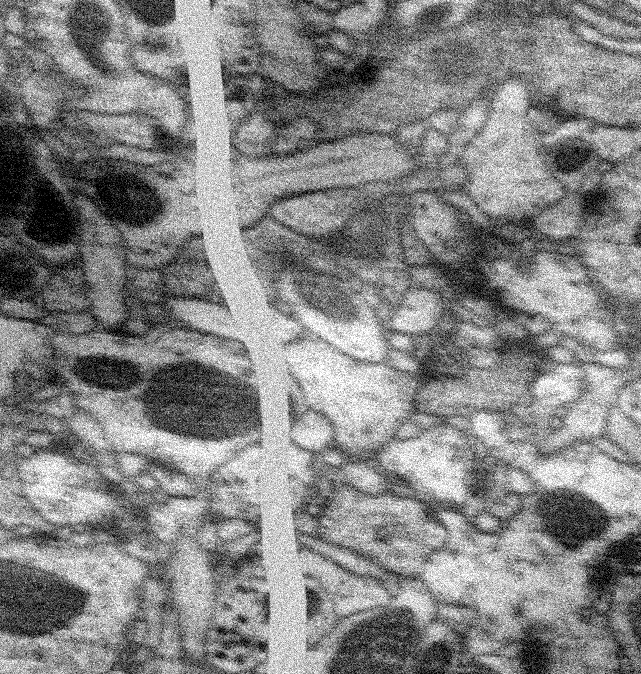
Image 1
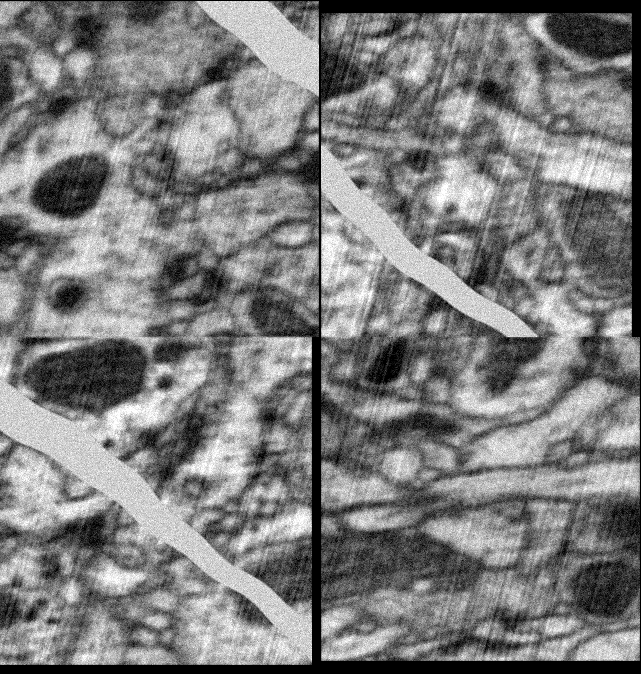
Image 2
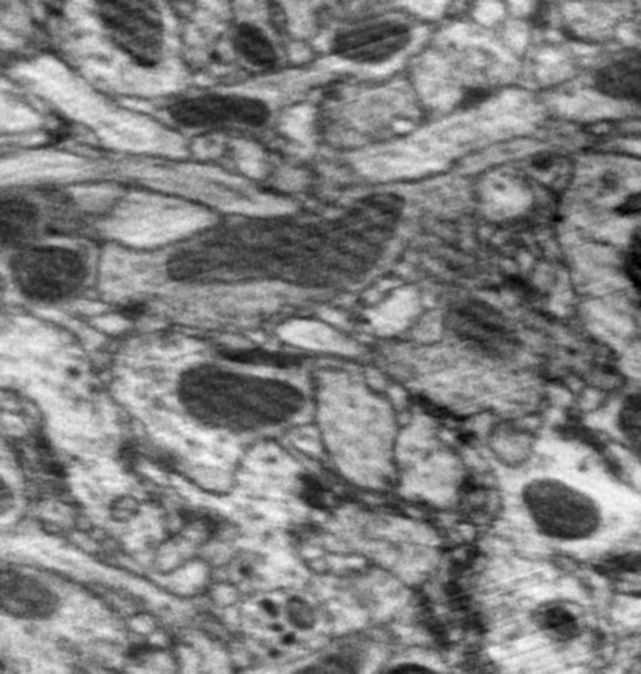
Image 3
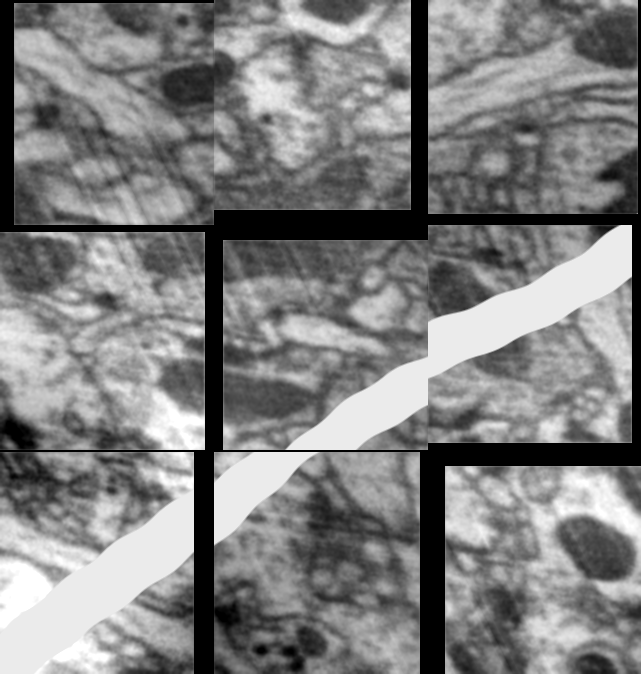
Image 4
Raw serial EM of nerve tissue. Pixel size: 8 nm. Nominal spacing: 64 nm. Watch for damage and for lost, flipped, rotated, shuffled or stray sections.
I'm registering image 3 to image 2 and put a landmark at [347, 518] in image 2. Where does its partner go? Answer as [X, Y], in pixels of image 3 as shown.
[301, 206]

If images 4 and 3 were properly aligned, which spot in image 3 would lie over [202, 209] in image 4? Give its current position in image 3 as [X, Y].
[202, 227]

